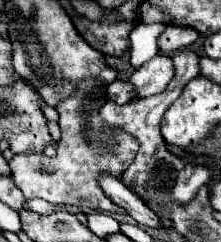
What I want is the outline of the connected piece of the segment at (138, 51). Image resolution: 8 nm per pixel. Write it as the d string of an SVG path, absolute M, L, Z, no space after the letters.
M137 23L137 27L131 31L131 65L135 69L159 53L157 37L161 35L163 29L165 25L161 23L149 23L149 25Z

